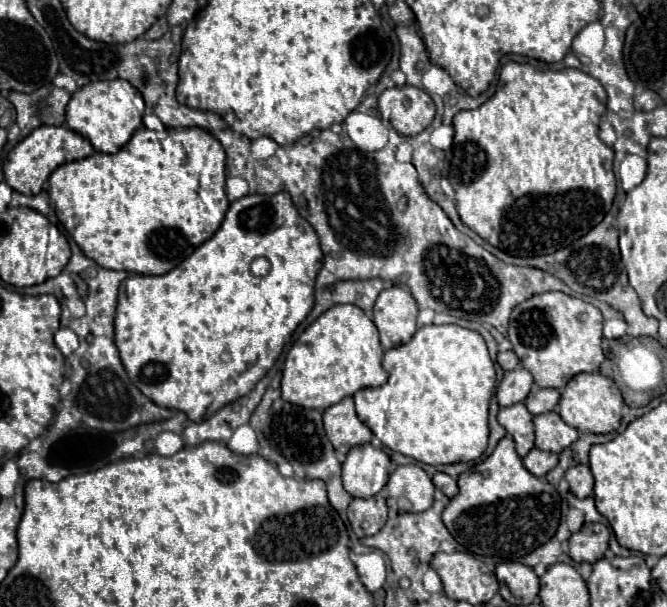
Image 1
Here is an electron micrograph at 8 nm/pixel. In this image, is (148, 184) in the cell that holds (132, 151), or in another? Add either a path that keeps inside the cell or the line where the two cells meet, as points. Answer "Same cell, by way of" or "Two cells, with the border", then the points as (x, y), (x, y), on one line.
Same cell, by way of (154, 157), (154, 169), (152, 181)

